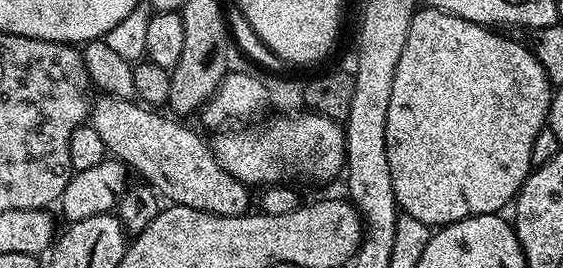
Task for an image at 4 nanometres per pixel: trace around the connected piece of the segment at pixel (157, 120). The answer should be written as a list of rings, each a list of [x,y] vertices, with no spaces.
[[[99,95],[94,98],[89,110],[89,124],[101,135],[101,143],[105,143],[108,154],[127,166],[128,170],[140,173],[142,180],[150,185],[160,198],[173,205],[193,207],[197,211],[205,211],[213,215],[241,215],[248,212],[253,205],[252,190],[238,181],[229,171],[225,171],[215,159],[215,152],[187,125],[182,125],[174,116],[162,117],[162,112],[148,107],[138,100],[126,101],[116,97]]]

